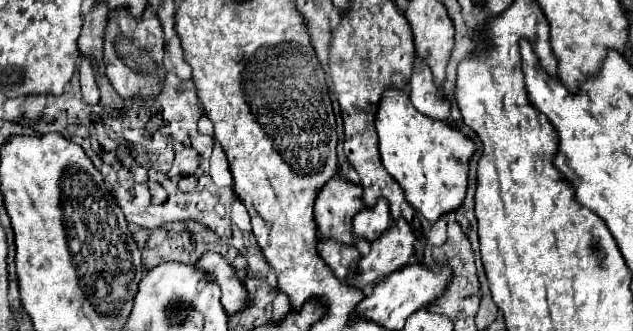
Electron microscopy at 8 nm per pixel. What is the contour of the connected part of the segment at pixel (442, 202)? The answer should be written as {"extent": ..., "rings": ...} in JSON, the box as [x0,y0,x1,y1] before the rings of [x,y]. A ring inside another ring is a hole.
{"extent":[375,88,475,222],"rings":[[[387,88],[377,104],[375,130],[379,136],[381,162],[399,182],[407,202],[419,210],[429,222],[441,214],[461,206],[467,188],[467,166],[475,152],[475,144],[449,124],[433,120],[417,112],[405,90]]]}

